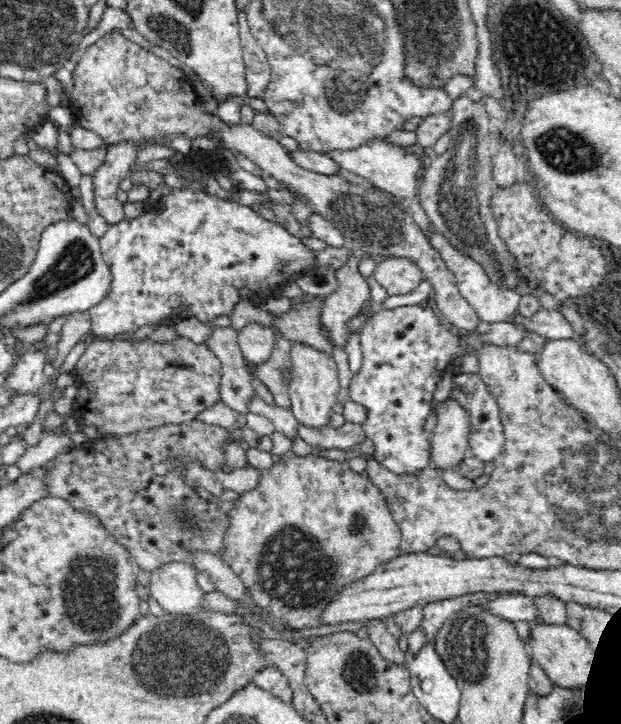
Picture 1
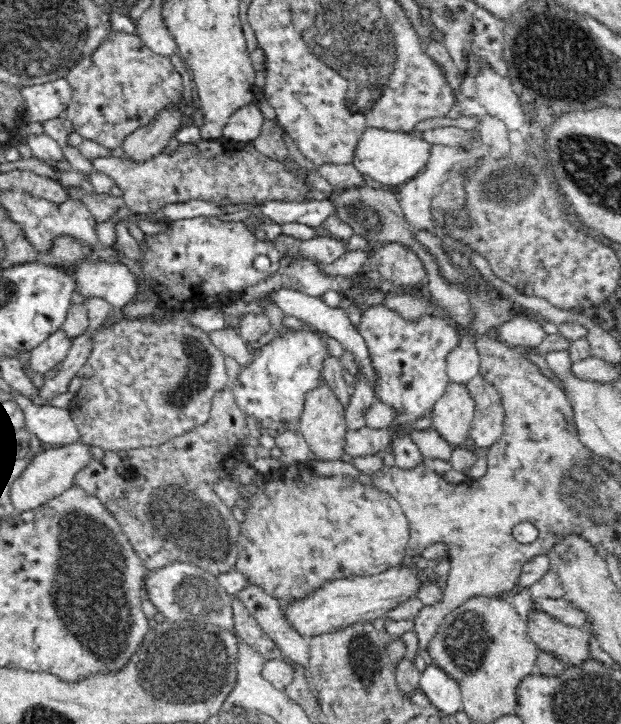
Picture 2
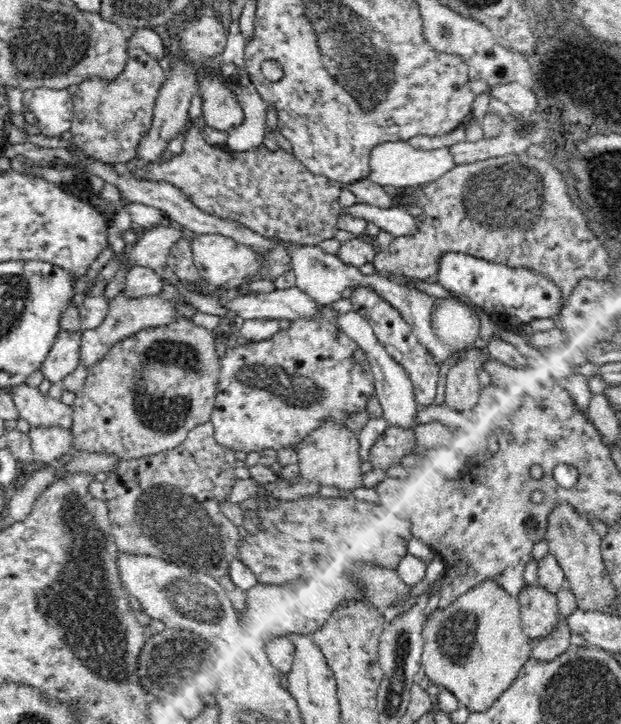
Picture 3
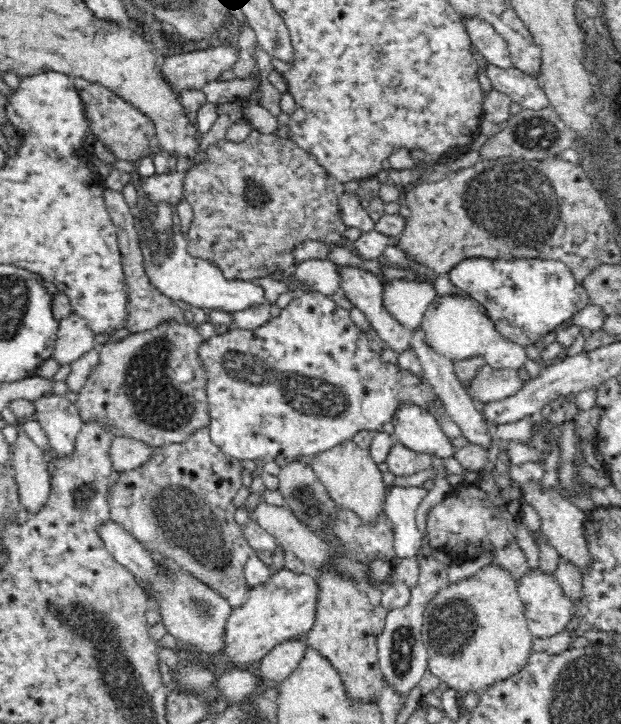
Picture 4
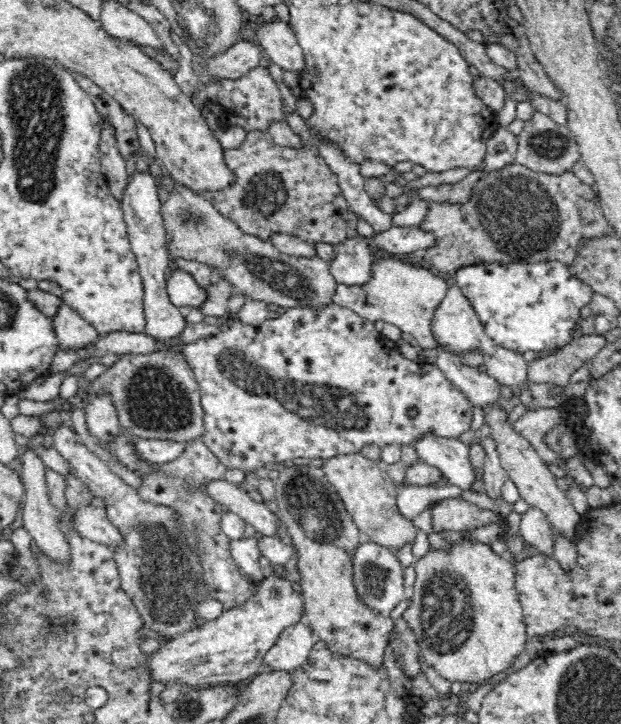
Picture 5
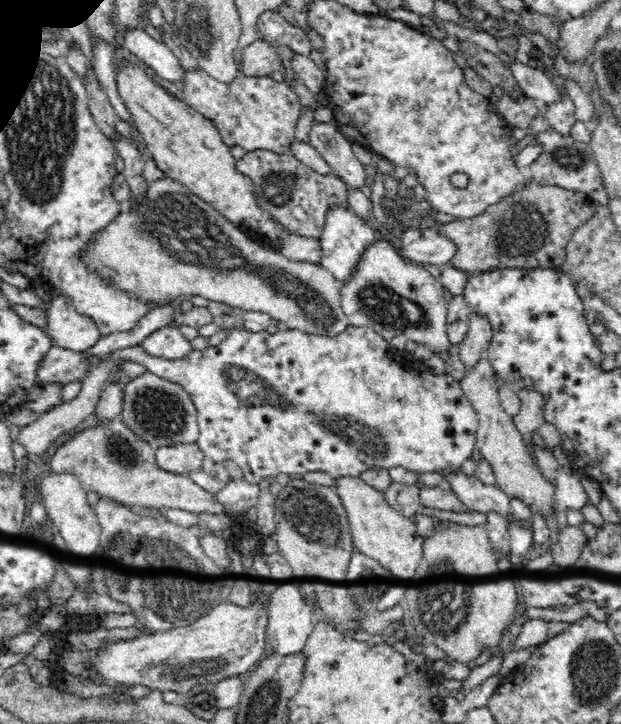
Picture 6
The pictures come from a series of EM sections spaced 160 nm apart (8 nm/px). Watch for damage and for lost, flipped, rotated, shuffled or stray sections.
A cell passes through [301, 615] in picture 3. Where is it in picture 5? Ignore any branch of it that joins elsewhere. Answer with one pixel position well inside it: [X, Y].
[231, 649]

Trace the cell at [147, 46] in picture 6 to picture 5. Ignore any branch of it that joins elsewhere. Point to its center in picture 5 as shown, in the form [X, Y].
[119, 21]

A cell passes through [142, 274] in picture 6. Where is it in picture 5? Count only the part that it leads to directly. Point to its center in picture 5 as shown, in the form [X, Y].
[195, 230]

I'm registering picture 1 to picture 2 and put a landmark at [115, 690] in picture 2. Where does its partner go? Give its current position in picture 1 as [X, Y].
[114, 692]

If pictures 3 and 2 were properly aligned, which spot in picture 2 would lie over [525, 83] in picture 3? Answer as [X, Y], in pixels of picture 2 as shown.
[528, 78]

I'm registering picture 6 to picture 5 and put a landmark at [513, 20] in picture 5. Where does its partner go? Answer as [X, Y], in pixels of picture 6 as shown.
[513, 22]

